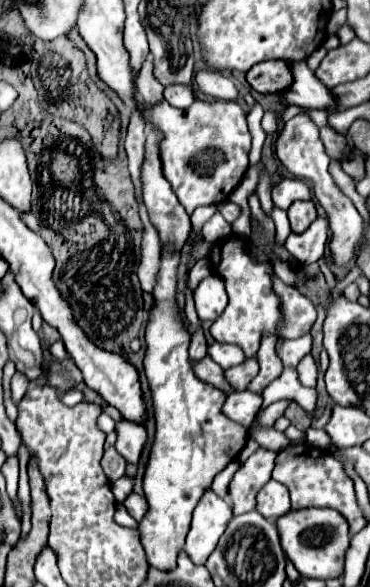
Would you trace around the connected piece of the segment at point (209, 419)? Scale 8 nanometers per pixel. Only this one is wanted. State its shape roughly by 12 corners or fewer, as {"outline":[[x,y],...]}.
{"outline":[[167,244],[145,332],[155,440],[139,524],[175,568],[191,514],[247,442],[191,372],[181,254]]}

